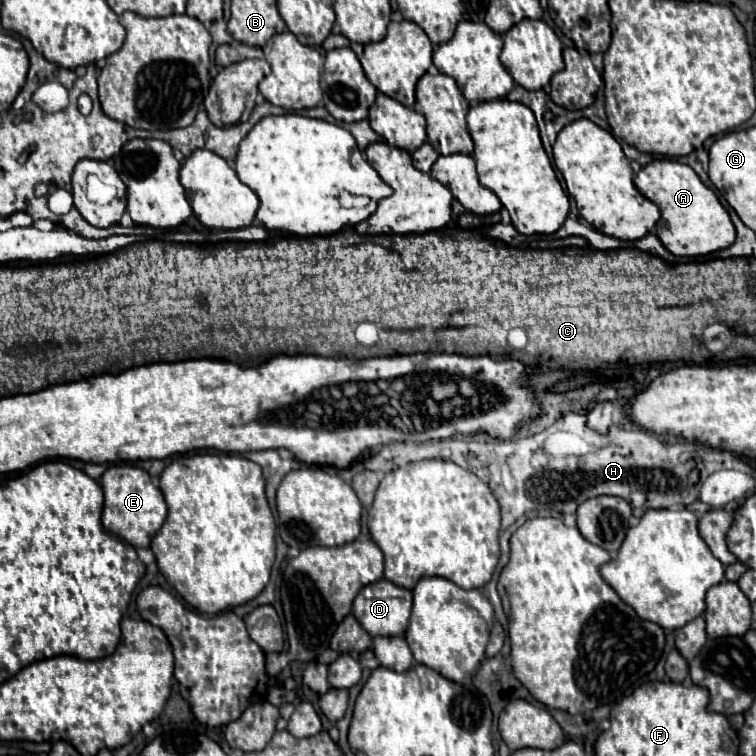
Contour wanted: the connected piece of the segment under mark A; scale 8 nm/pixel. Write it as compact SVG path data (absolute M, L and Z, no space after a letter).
M653 159L635 175L635 185L641 195L659 207L661 219L657 221L655 231L673 255L697 257L733 245L735 227L727 209L721 205L717 195L703 185L699 175L689 165L671 159Z

